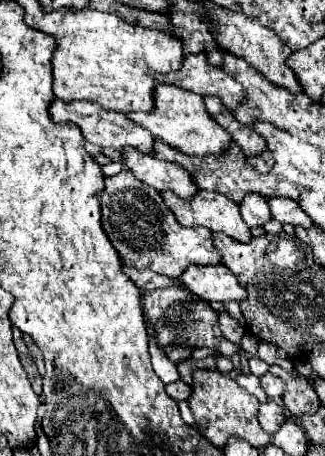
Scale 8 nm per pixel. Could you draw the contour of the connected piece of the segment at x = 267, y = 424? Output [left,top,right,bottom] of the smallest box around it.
[258,401,286,435]

